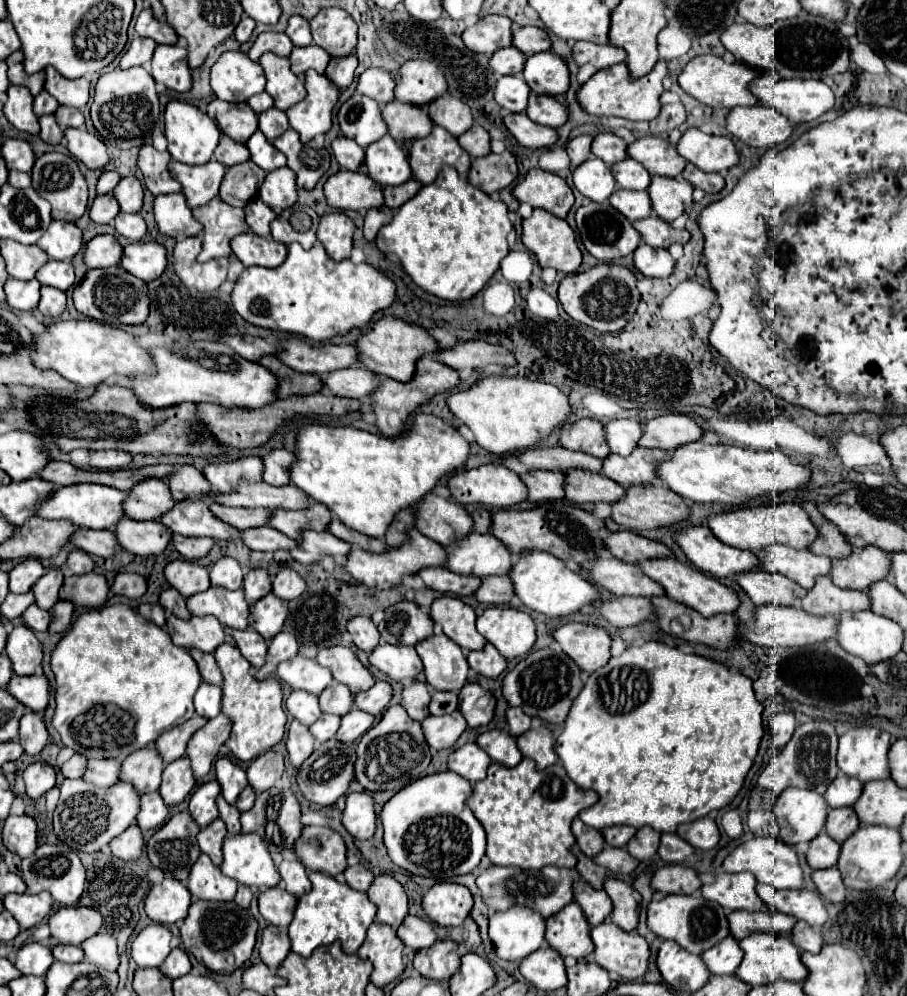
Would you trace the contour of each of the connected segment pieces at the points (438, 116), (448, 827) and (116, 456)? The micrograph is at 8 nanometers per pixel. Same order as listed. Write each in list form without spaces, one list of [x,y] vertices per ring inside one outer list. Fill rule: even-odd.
[[[445,93],[441,99],[435,99],[429,103],[429,115],[431,121],[439,127],[445,127],[451,135],[459,137],[473,125],[471,109],[457,97]]]
[[[445,771],[417,779],[395,793],[379,815],[391,861],[411,875],[435,877],[437,881],[471,873],[485,855],[485,831],[465,803],[471,791],[467,779]]]
[[[91,451],[89,465],[101,471],[115,471],[115,469],[127,467],[131,459],[133,459],[131,453],[125,453],[125,451]]]

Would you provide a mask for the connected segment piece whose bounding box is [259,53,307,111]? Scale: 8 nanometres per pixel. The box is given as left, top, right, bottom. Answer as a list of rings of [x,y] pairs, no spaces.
[[[265,53],[259,59],[259,63],[267,75],[265,91],[273,97],[277,109],[287,111],[289,107],[293,107],[295,103],[305,99],[307,91],[303,87],[303,81],[295,73],[291,73],[287,57]]]

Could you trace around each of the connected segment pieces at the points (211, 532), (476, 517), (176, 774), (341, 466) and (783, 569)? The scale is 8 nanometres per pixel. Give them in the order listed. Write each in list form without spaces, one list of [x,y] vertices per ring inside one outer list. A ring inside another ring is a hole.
[[[201,499],[175,503],[175,507],[161,517],[161,523],[167,525],[173,533],[185,537],[213,537],[233,541],[241,535],[239,529],[229,527],[221,519],[217,519],[209,511],[209,505]]]
[[[477,509],[471,513],[473,517],[473,531],[477,533],[491,533],[491,511],[487,509]]]
[[[181,757],[165,767],[159,793],[161,793],[163,801],[169,807],[173,807],[173,805],[183,803],[183,799],[191,793],[193,787],[195,787],[195,777],[193,777],[189,759]]]
[[[419,413],[413,419],[413,425],[401,433],[401,437],[383,437],[373,435],[353,427],[321,427],[309,425],[303,427],[297,435],[297,461],[291,469],[291,481],[303,489],[311,499],[325,503],[333,515],[337,515],[347,527],[367,535],[367,537],[385,537],[387,527],[401,509],[407,509],[419,503],[427,493],[433,491],[437,481],[443,475],[449,475],[461,469],[469,459],[469,441],[459,435],[459,431],[441,421],[435,415]]]
[[[773,545],[765,551],[761,567],[781,573],[805,589],[811,589],[819,577],[829,575],[831,559],[813,555],[811,551],[795,551],[785,545]]]

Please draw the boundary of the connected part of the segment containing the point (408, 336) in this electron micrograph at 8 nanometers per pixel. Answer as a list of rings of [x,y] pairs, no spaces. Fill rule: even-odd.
[[[383,317],[379,319],[373,329],[367,329],[359,341],[357,347],[361,351],[361,363],[383,377],[393,377],[395,381],[409,381],[415,375],[415,363],[425,355],[433,351],[441,351],[441,345],[427,333],[425,327],[411,325],[403,319],[395,317]]]

